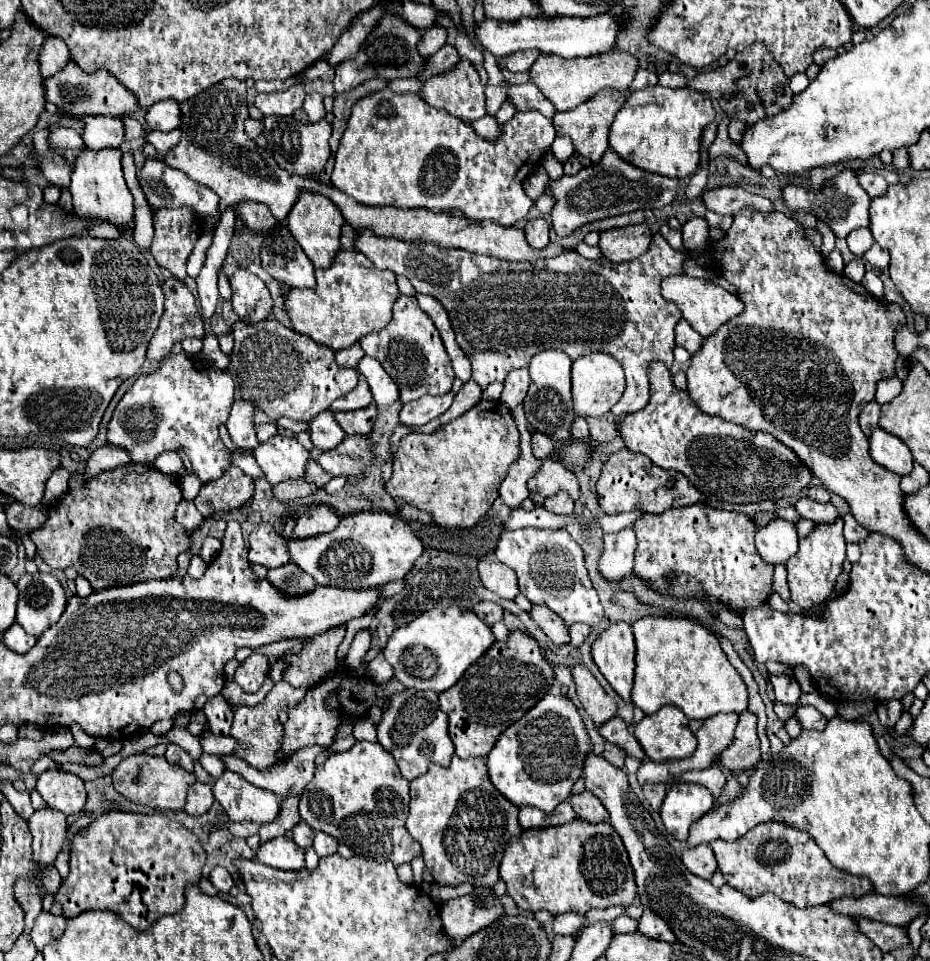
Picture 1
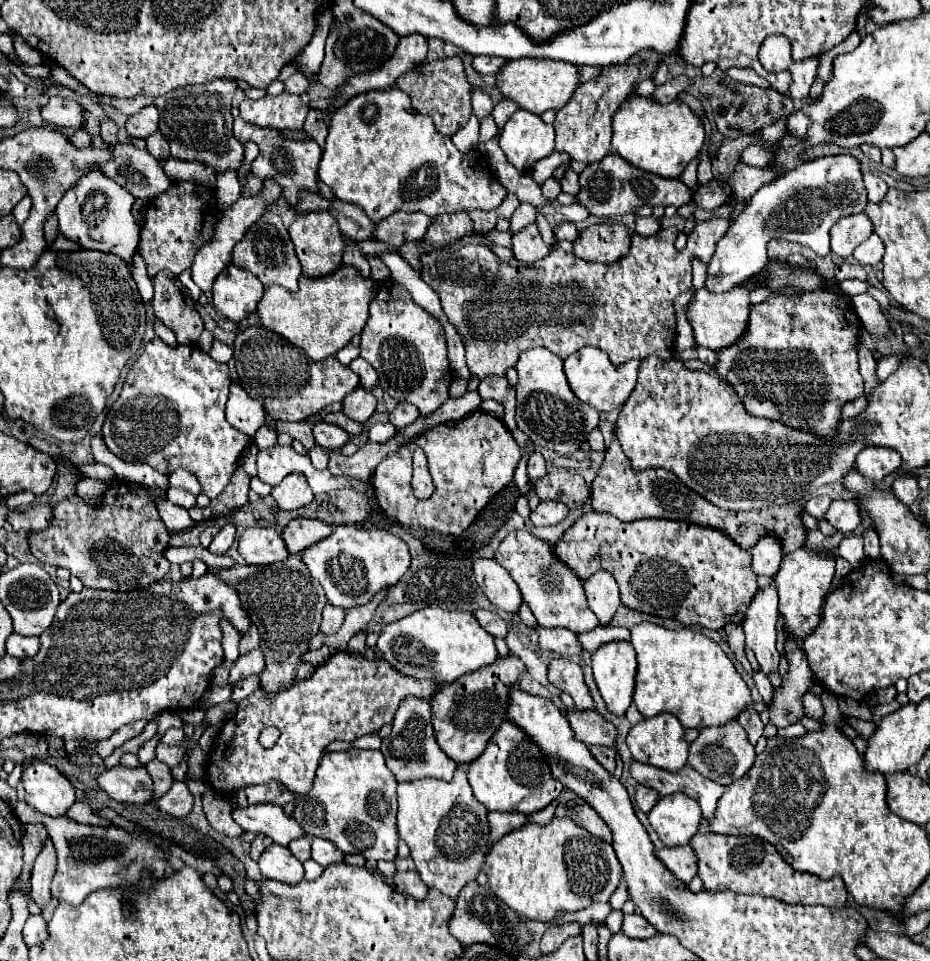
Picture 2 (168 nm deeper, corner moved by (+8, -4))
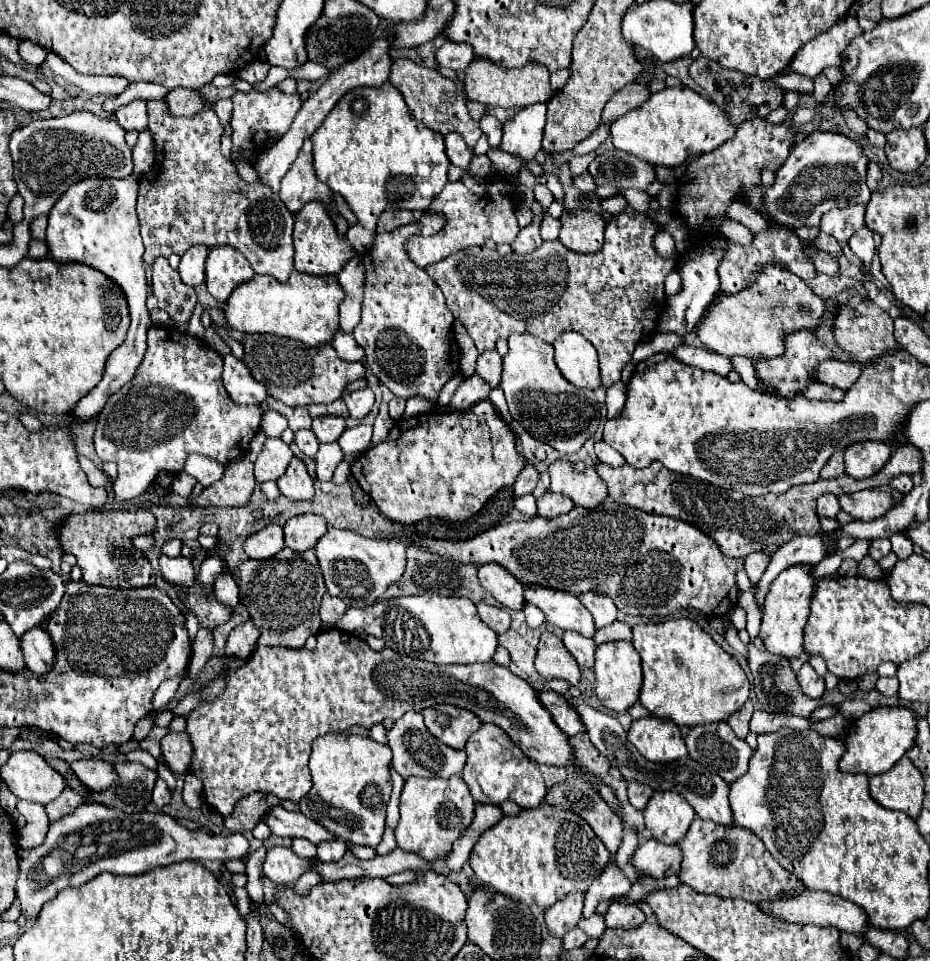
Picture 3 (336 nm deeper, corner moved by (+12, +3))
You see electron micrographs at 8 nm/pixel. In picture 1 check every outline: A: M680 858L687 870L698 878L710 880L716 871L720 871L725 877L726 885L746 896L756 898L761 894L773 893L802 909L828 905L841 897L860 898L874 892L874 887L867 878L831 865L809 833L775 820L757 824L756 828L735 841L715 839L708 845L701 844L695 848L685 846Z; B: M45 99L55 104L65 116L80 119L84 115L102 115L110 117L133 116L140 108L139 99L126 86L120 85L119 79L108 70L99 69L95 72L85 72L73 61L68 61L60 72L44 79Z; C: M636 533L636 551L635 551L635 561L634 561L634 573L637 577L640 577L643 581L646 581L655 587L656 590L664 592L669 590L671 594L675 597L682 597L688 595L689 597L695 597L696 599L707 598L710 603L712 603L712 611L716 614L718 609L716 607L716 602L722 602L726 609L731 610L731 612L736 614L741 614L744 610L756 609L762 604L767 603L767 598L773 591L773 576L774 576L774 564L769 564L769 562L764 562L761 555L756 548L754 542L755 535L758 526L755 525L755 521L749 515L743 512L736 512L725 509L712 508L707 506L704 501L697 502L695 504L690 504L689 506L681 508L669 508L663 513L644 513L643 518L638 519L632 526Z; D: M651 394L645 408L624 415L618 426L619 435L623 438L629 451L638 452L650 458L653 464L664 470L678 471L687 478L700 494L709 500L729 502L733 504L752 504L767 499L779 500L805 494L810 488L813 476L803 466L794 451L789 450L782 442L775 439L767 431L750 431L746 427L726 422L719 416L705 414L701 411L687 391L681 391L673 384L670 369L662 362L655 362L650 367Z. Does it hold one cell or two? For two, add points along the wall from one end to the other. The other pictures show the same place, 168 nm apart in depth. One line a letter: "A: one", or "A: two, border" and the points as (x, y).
A: two, border (709, 845), (714, 853), (718, 870)
B: one
C: one
D: one

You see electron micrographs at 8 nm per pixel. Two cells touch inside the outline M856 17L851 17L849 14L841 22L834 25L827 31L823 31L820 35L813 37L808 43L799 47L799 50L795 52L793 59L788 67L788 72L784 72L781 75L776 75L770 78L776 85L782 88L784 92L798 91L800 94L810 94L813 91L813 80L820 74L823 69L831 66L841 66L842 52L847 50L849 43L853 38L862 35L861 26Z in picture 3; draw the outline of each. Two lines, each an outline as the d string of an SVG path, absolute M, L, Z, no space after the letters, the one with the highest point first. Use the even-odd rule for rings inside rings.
M847 14L834 27L823 31L799 47L788 70L815 80L822 74L823 69L841 66L843 50L847 50L853 38L864 33L859 25L856 17Z
M784 72L770 78L776 85L782 88L784 92L798 91L800 94L810 94L813 91L813 79L803 77L799 73Z

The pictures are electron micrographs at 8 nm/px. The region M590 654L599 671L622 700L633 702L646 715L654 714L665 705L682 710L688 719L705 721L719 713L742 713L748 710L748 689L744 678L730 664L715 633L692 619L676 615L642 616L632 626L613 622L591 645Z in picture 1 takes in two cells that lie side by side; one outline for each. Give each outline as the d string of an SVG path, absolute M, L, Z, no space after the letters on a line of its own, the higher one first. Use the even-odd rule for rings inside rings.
M676 615L642 616L632 624L636 644L634 684L630 702L646 715L665 705L682 710L688 719L705 721L719 713L748 710L744 678L730 664L715 633L692 619Z
M613 622L591 645L590 654L599 671L622 700L630 701L634 684L636 644L632 626Z

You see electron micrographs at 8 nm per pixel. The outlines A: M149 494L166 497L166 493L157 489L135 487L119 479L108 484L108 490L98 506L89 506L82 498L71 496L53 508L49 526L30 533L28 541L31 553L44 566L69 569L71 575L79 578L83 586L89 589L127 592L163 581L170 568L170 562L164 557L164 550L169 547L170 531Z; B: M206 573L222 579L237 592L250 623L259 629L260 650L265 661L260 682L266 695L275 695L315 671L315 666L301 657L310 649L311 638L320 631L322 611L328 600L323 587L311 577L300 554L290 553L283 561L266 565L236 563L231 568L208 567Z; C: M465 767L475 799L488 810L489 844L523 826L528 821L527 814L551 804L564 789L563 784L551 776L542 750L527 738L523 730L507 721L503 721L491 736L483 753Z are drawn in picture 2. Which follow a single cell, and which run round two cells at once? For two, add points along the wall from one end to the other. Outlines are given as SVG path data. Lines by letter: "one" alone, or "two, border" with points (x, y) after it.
A: one
B: one
C: two, border (488, 811), (519, 811), (525, 815)

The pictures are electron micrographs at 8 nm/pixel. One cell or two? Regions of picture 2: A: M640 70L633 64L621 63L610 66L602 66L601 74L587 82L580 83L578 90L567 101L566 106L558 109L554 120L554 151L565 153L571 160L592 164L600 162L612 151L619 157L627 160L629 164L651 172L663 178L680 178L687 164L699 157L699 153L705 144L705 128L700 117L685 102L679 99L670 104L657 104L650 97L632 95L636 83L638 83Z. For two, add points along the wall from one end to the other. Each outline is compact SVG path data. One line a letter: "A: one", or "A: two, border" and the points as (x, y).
A: two, border (632, 95), (619, 106), (611, 118), (612, 150)

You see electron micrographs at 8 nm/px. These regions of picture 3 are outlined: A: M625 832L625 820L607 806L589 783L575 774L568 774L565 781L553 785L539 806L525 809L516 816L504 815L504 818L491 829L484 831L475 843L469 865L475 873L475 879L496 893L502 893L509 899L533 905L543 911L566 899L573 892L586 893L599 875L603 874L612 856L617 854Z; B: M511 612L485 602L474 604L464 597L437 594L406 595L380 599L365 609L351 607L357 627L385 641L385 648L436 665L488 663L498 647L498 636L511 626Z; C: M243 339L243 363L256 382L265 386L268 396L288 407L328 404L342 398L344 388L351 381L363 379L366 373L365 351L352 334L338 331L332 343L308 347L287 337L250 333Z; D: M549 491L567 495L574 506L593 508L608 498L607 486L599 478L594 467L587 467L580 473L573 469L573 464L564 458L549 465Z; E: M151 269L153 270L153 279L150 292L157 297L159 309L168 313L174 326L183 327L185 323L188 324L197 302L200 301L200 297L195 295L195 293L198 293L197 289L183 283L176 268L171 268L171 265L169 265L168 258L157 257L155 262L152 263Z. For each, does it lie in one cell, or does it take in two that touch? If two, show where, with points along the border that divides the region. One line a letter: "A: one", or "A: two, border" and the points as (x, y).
A: two, border (544, 802), (563, 810), (574, 812), (581, 817), (604, 844), (611, 856)
B: two, border (476, 604), (475, 608), (478, 616), (498, 635)
C: two, border (332, 343), (332, 347), (341, 358), (348, 361), (363, 362)
D: one
E: one

